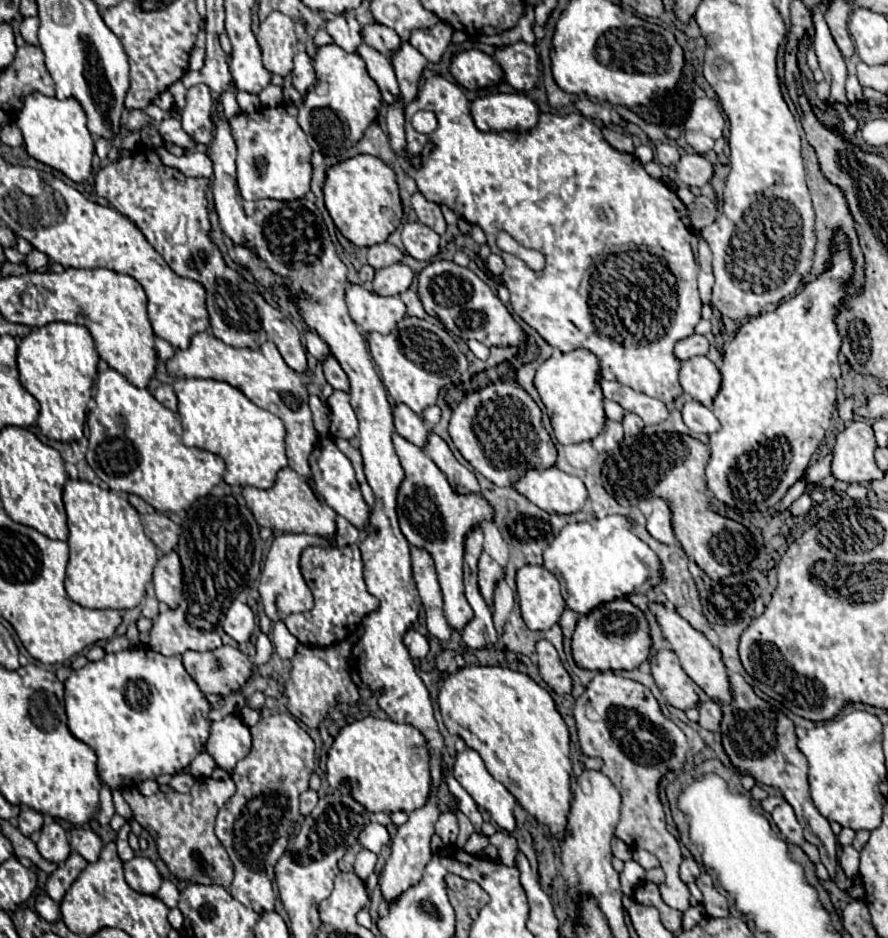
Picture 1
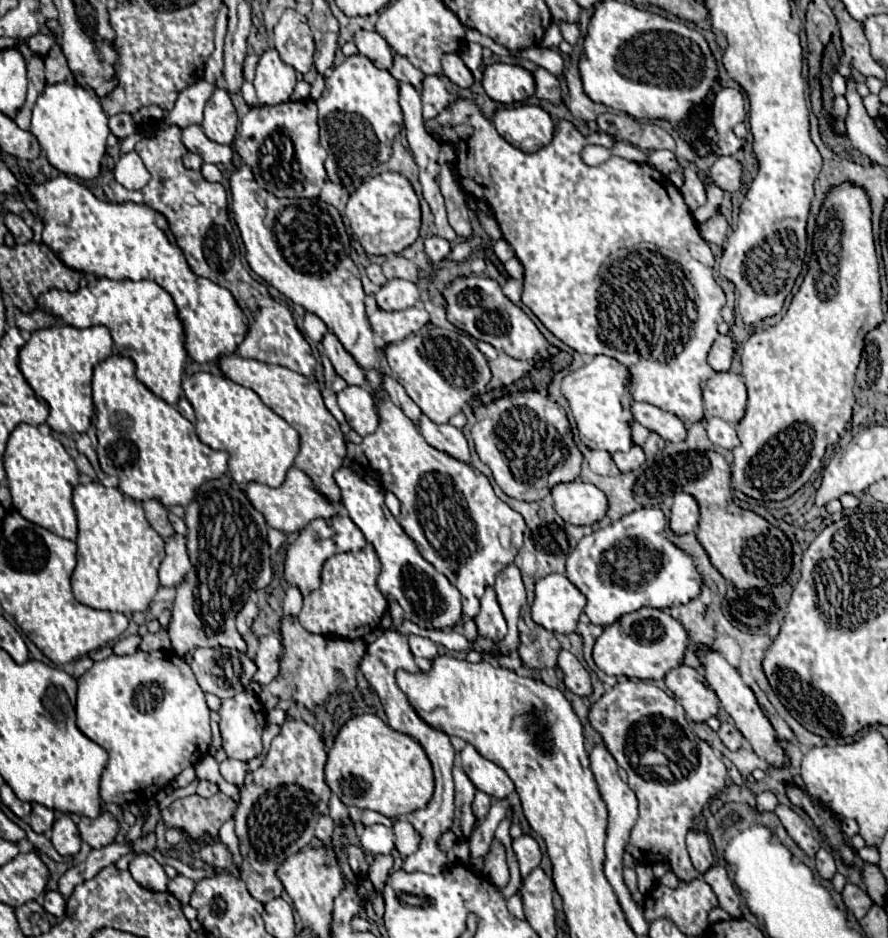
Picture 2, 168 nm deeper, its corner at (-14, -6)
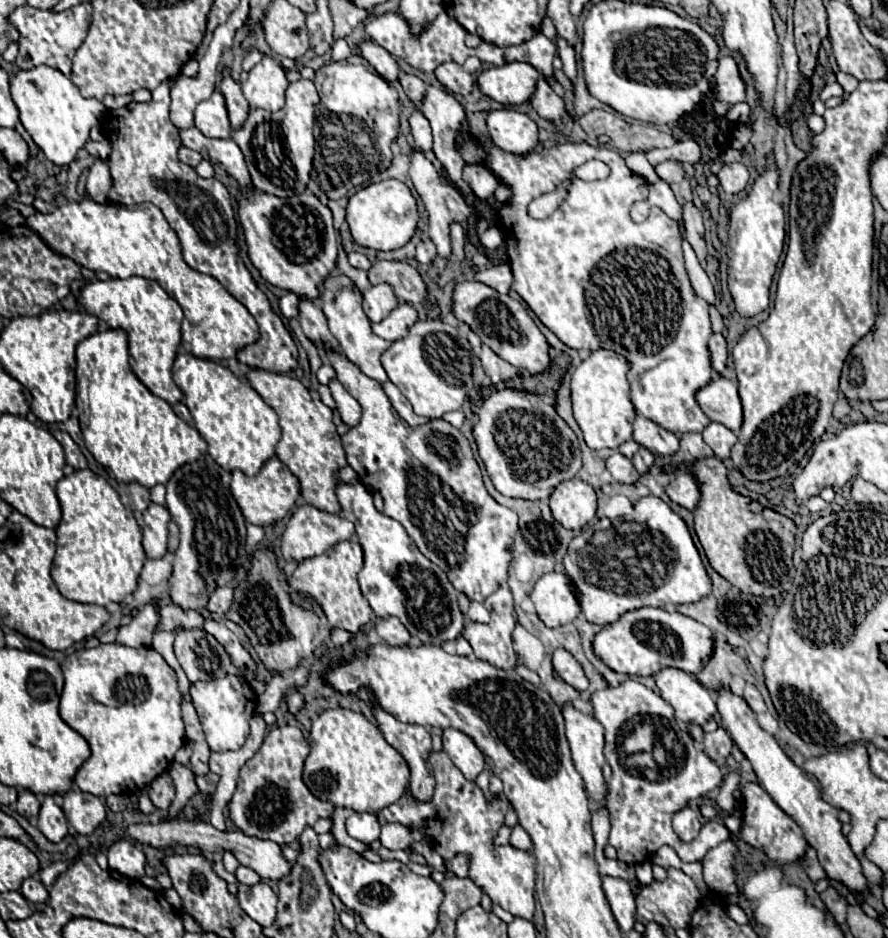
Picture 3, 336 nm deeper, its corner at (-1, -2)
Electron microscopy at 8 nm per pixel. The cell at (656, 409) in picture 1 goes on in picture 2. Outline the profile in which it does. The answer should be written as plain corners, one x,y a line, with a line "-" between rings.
633,401
631,403
631,413
643,427
647,427
649,431
659,433
665,441
683,441
685,439
683,421
677,415
673,415
665,409
659,409
651,403

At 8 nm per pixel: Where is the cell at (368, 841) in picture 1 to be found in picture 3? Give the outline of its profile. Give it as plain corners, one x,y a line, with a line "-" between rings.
352,813
346,819
346,831
350,837
370,845
380,837
380,823
374,813

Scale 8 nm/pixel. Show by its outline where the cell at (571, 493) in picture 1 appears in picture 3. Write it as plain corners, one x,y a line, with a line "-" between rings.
570,479
554,489
550,497
550,509
562,527
580,531
596,515
596,493
588,483

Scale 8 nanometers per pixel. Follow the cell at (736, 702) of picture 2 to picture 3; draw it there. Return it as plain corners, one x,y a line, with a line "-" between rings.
720,689
716,697
716,705
722,717
724,729
730,733
732,741
740,747
740,751
752,763
752,769
760,785
764,785
764,789
770,793
776,805
802,827
804,837
810,843
810,847
816,849
820,865
824,867
826,875
844,883
852,893
860,893
860,895
870,893
870,885
862,873
860,859
852,853
846,837
840,833
842,823
838,821
838,809
822,799
822,789
818,779
802,771
798,765
794,765
794,761
782,751
778,741
758,725
754,711
748,707
744,699
736,697
732,691

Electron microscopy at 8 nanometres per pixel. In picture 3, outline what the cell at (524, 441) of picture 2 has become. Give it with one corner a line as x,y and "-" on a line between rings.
504,389
504,391
492,393
478,409
478,423
474,425
474,437
476,437
480,457
484,459
486,471
494,487
506,497
546,501
552,495
556,485
560,485
562,481
574,479
582,467
582,453
580,453
580,445
578,445
574,431
556,413
554,405
544,403
540,397
528,391

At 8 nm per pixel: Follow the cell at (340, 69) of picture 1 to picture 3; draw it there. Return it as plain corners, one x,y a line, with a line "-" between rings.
362,55
320,67
314,83
322,99
316,107
316,121
320,125
318,145
326,163
340,173
346,189
354,193
392,163
390,145
400,129
398,91

